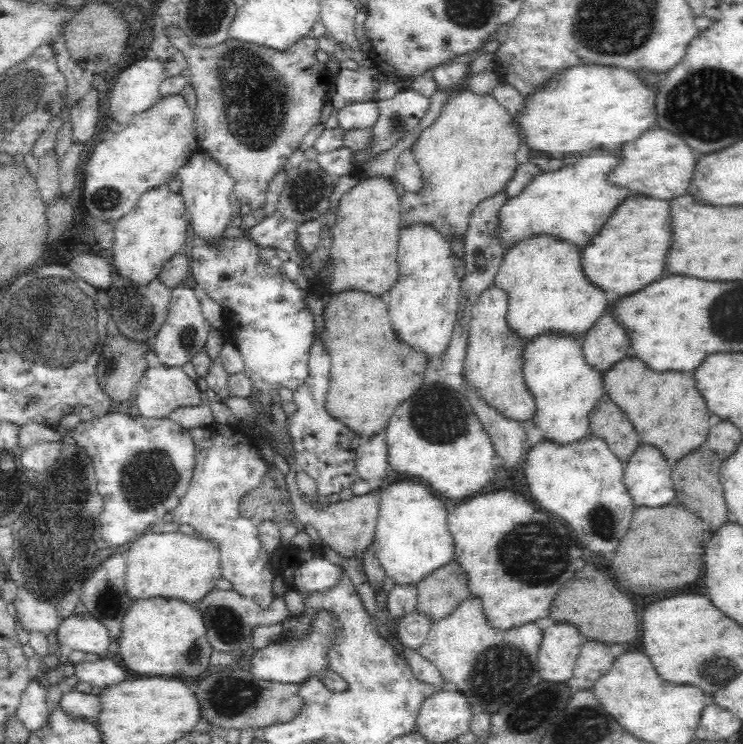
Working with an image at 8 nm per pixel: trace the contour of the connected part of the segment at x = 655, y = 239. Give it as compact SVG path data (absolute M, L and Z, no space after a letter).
M628 195L612 214L604 221L601 229L594 235L580 253L581 274L588 284L604 292L608 297L617 299L634 294L662 276L664 250L668 246L668 234L664 234L664 220L667 220L668 201L656 200L641 195Z

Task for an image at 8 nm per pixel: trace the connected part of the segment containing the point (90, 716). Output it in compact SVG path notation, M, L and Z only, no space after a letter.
M64 688L58 706L72 718L80 718L93 725L97 723L100 703L99 697L94 694L80 692L76 688Z

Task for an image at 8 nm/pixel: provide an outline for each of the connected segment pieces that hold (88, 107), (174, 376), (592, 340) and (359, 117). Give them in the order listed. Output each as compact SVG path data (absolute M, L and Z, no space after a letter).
M96 88L88 90L73 106L70 120L74 123L74 141L86 141L96 134L100 114L100 92Z
M150 366L145 368L134 393L133 404L146 419L162 419L178 406L202 405L200 388L196 380L192 380L182 369L182 366Z
M607 309L606 314L596 322L596 326L580 342L581 356L585 364L603 378L612 366L629 356L627 342L625 331L613 321Z
M378 101L348 104L337 110L337 116L340 127L346 130L372 129L380 118L380 107Z

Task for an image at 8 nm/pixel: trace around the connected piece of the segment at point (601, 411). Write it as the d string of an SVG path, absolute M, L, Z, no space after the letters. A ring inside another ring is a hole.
M605 392L589 415L589 432L601 438L608 446L608 451L624 465L632 459L641 445L633 426Z

